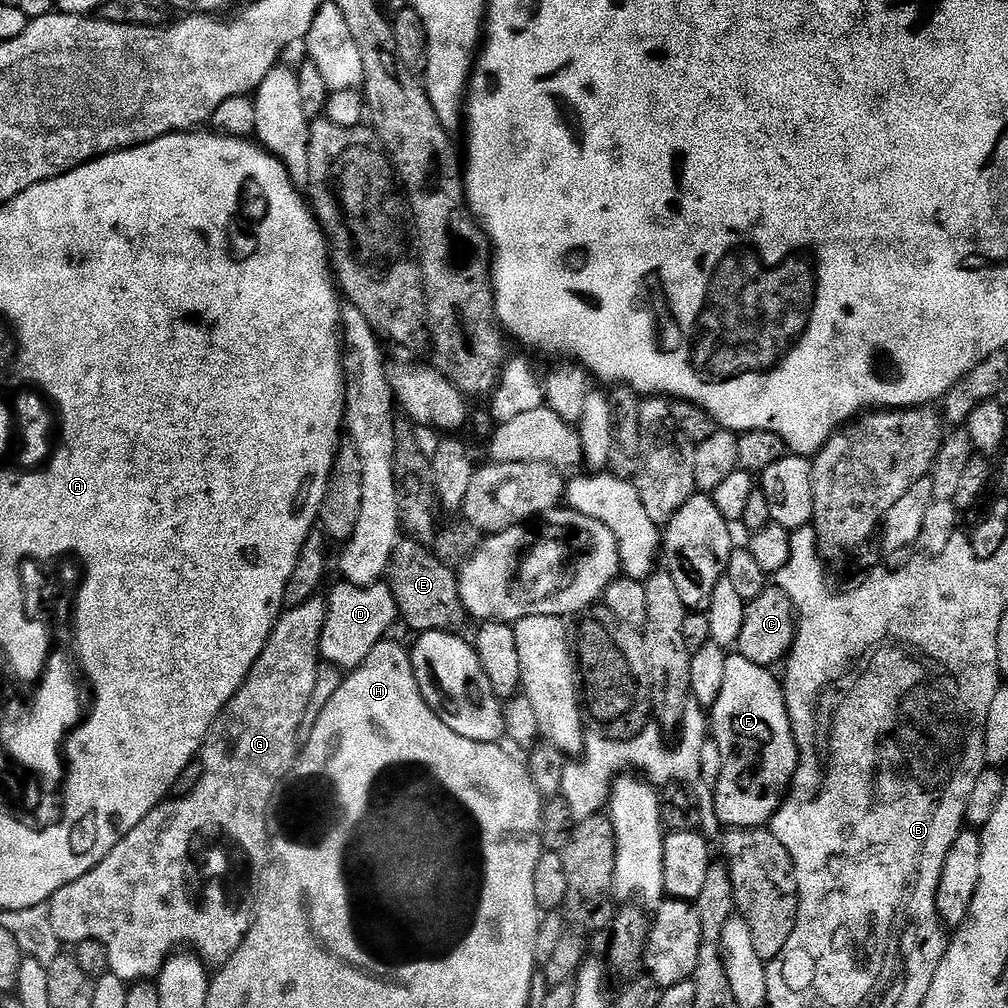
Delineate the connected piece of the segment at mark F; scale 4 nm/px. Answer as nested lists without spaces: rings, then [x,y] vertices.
[[[738,654],[729,655],[722,694],[710,709],[710,736],[722,750],[722,774],[714,785],[716,816],[729,829],[771,825],[772,815],[783,804],[800,761],[784,689],[772,674]]]

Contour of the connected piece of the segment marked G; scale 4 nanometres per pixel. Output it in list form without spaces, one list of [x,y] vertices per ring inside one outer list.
[[[317,594],[312,600],[307,600],[302,606],[288,608],[280,613],[274,630],[270,634],[258,662],[254,662],[246,682],[238,690],[238,694],[234,694],[234,698],[230,698],[230,702],[220,712],[218,719],[210,726],[208,736],[204,740],[204,747],[198,753],[198,759],[204,767],[202,782],[198,782],[198,786],[194,786],[194,790],[189,796],[169,798],[154,810],[150,810],[150,814],[146,814],[146,818],[142,818],[142,822],[138,822],[138,826],[134,826],[134,830],[130,830],[130,834],[126,834],[122,838],[122,842],[118,842],[118,846],[114,846],[114,850],[110,850],[110,854],[106,854],[106,858],[102,858],[102,862],[98,862],[98,866],[94,866],[94,870],[82,874],[82,878],[70,882],[70,886],[62,886],[62,890],[58,890],[52,895],[47,906],[50,910],[50,922],[54,926],[54,934],[58,934],[61,945],[75,946],[87,940],[102,942],[102,946],[106,946],[110,958],[110,971],[126,982],[151,981],[160,975],[162,966],[167,962],[169,956],[185,946],[191,946],[196,955],[209,966],[227,964],[228,959],[238,950],[238,946],[242,946],[258,907],[258,892],[257,889],[256,892],[252,889],[252,879],[260,875],[263,877],[270,864],[272,854],[270,809],[273,807],[284,781],[288,779],[293,766],[296,765],[298,745],[301,743],[302,718],[306,714],[306,706],[310,706],[310,697],[314,695],[314,682],[318,682],[318,670],[322,666],[320,639],[322,630],[326,626],[327,613],[327,599],[320,594]]]

